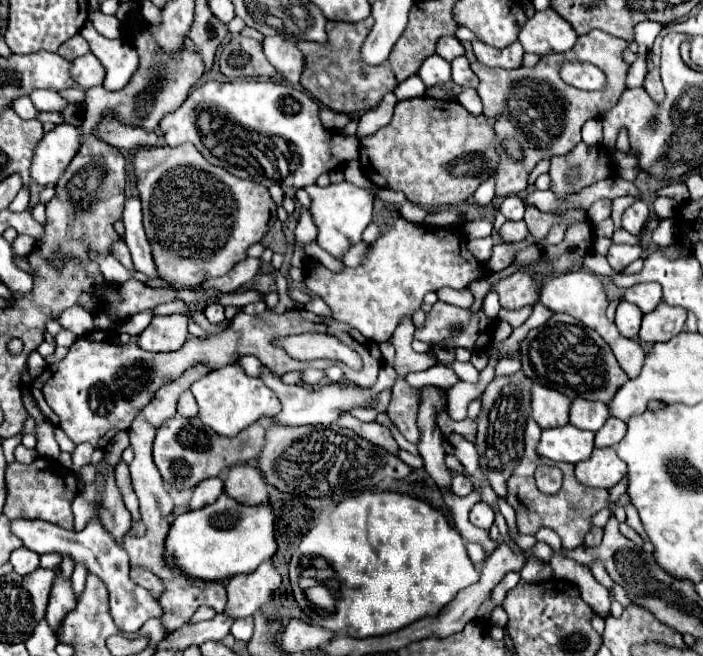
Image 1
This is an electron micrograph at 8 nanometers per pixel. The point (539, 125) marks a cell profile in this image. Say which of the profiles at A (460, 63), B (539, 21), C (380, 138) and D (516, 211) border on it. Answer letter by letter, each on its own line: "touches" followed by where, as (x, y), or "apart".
A: touches (475, 74)
B: touches (562, 52)
C: touches (493, 125)
D: touches (511, 194)

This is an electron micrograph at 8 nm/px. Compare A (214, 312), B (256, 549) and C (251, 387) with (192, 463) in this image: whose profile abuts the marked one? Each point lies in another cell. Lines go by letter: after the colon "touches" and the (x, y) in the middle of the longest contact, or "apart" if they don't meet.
A: apart
B: touches (205, 479)
C: touches (219, 433)

